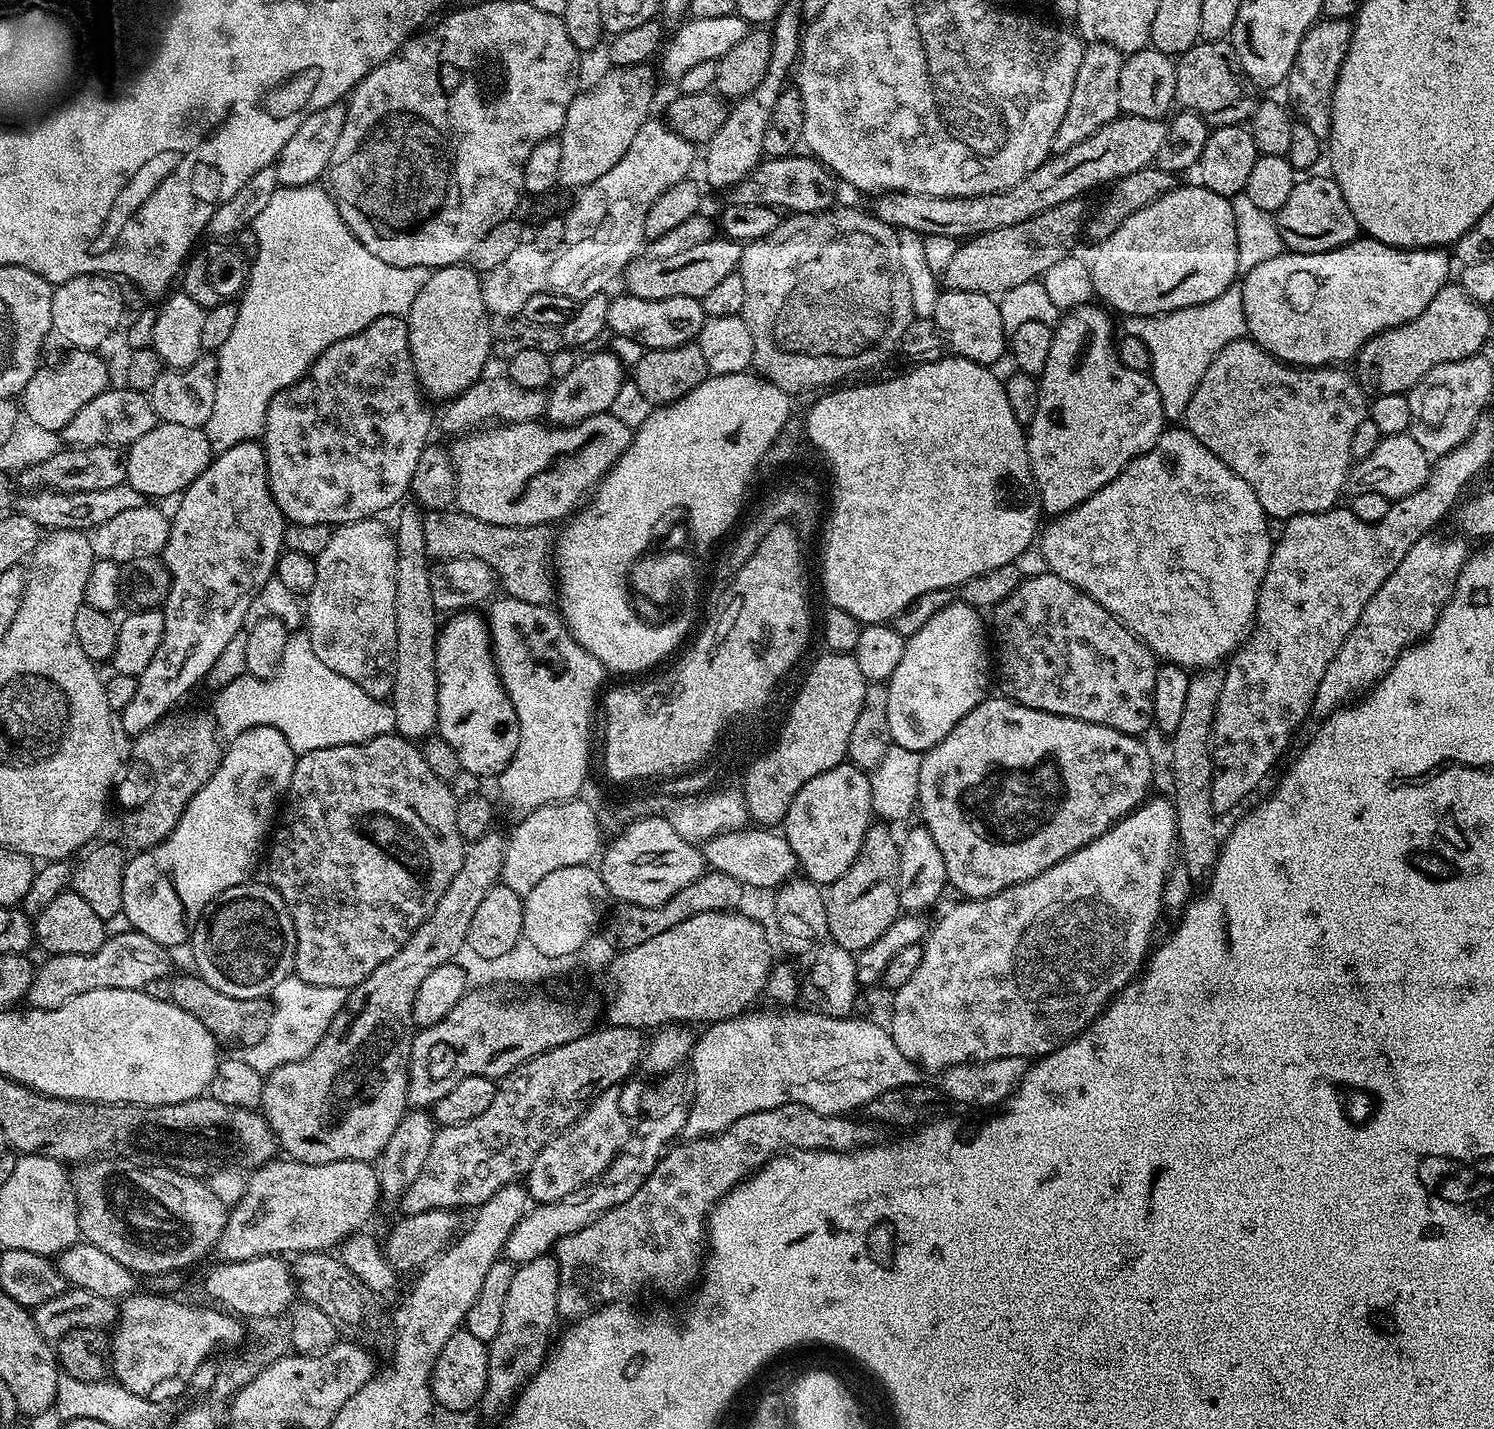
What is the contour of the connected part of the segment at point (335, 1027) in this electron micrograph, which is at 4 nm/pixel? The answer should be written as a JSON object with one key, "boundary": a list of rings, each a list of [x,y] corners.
{"boundary":[[[489,830],[482,838],[471,841],[464,849],[462,866],[454,874],[454,882],[446,886],[446,894],[438,898],[438,906],[414,930],[412,937],[378,970],[374,970],[358,987],[347,993],[344,1008],[334,1018],[325,1036],[306,1057],[278,1066],[264,1081],[262,1115],[272,1127],[279,1147],[289,1157],[303,1164],[325,1164],[339,1160],[375,1161],[390,1142],[390,1134],[400,1124],[408,1103],[408,1055],[412,1052],[414,1035],[412,1003],[422,978],[438,966],[455,961],[458,950],[468,943],[470,922],[482,898],[500,880],[504,861],[505,833]]]}

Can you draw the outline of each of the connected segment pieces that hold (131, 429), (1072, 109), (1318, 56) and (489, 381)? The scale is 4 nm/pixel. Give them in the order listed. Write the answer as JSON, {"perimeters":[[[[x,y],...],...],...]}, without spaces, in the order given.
{"perimeters":[[[[110,386],[98,398],[86,402],[74,418],[64,427],[62,440],[69,448],[89,448],[90,446],[102,446],[103,444],[114,444],[127,446],[138,442],[142,434],[154,430],[158,423],[154,406],[149,400],[149,393],[139,392],[127,386]]],[[[1089,43],[1082,54],[1082,66],[1078,66],[1078,78],[1074,78],[1074,91],[1070,93],[1070,106],[1066,106],[1066,115],[1062,117],[1062,123],[1058,125],[1058,134],[1054,134],[1052,143],[1053,153],[1070,150],[1078,142],[1090,138],[1090,134],[1097,132],[1102,126],[1106,126],[1110,121],[1121,115],[1118,106],[1118,78],[1122,74],[1125,53],[1119,52],[1114,46],[1109,44]]],[[[1351,19],[1317,20],[1312,29],[1302,38],[1302,46],[1298,46],[1298,52],[1294,55],[1294,62],[1290,66],[1286,81],[1289,100],[1287,103],[1291,111],[1298,117],[1299,123],[1305,124],[1321,142],[1327,141],[1332,129],[1332,95],[1334,86],[1338,82],[1340,67],[1348,53],[1352,25]]],[[[491,374],[471,384],[462,395],[454,397],[443,405],[444,413],[439,413],[438,428],[448,438],[459,438],[473,430],[479,430],[493,422],[521,424],[531,420],[539,421],[547,413],[548,397],[541,389],[523,388],[508,379],[507,375],[492,377]]]]}

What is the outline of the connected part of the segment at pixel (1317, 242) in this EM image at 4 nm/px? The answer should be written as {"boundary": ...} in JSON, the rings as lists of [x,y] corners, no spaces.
{"boundary":[[[1331,175],[1297,179],[1290,198],[1274,213],[1285,249],[1293,252],[1329,252],[1357,239],[1360,227],[1342,198],[1342,190]]]}

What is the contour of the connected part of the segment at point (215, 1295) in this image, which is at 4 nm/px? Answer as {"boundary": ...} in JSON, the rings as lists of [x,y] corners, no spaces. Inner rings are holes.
{"boundary":[[[259,1256],[242,1262],[229,1260],[217,1263],[217,1268],[204,1280],[208,1296],[212,1299],[209,1301],[240,1318],[287,1313],[293,1307],[294,1281],[291,1267],[282,1261],[280,1256]]]}

